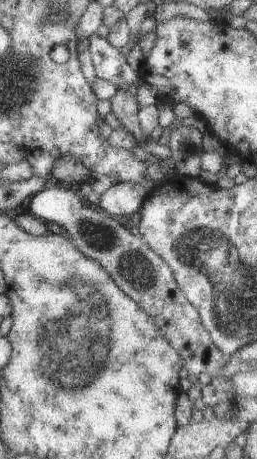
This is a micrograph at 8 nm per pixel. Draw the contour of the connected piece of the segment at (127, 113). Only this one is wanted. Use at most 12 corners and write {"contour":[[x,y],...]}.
{"contour":[[118,89],[109,101],[112,113],[139,145],[152,141],[140,127],[134,94]]}

